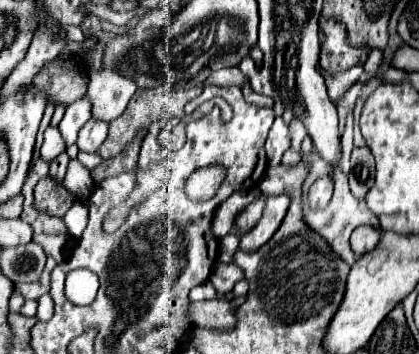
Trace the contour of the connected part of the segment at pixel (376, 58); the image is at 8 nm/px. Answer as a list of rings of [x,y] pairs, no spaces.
[[[372,50],[370,56],[368,56],[368,60],[366,60],[366,64],[364,64],[364,72],[376,74],[378,68],[380,68],[380,64],[382,64],[382,50]]]

